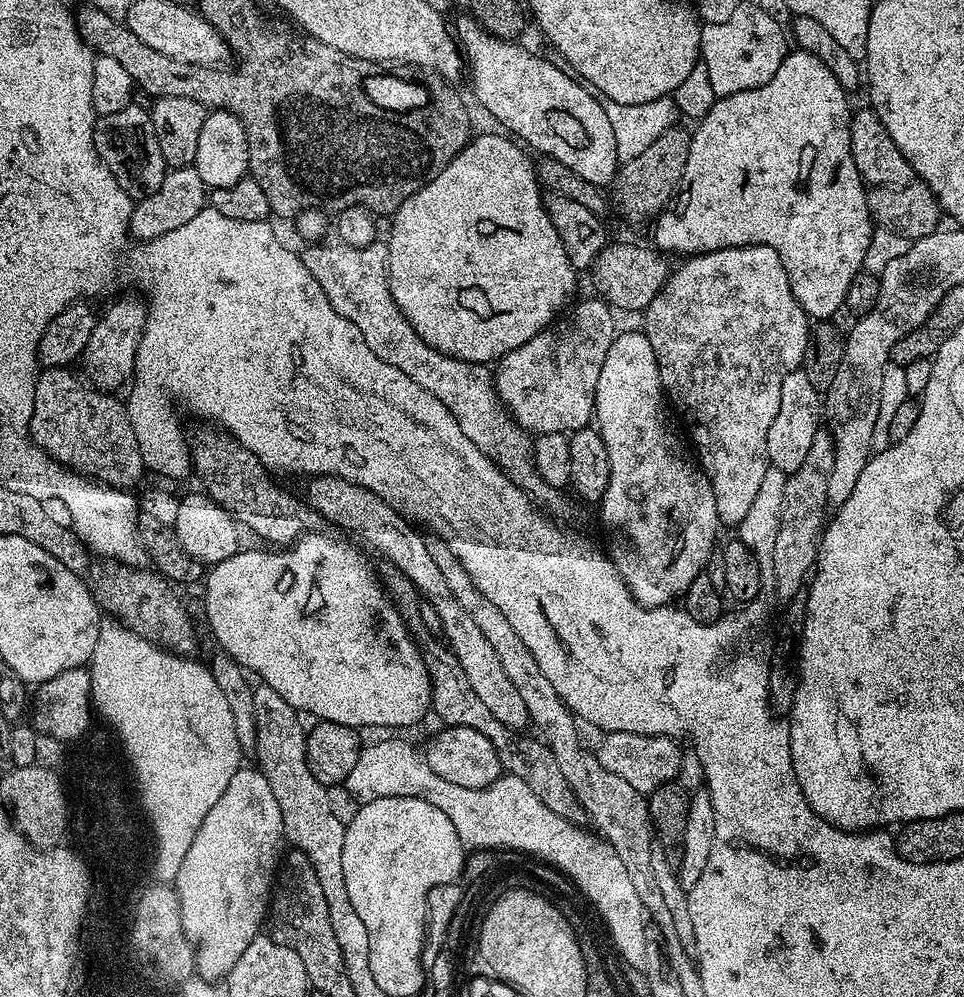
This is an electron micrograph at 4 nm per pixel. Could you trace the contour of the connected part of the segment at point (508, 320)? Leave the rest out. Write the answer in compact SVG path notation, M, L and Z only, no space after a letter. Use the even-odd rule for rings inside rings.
M473 135L468 145L430 183L422 185L417 192L410 194L410 198L406 198L406 202L402 202L402 206L398 206L390 220L392 233L386 237L390 294L398 310L402 310L402 314L410 322L410 326L414 326L417 334L430 346L434 346L434 350L455 360L489 366L495 365L506 354L510 354L510 350L518 350L518 346L530 342L530 338L543 332L573 303L572 295L576 292L578 276L578 269L572 265L566 254L566 246L562 246L562 238L558 238L558 230L554 230L554 222L550 222L546 196L539 178L536 177L533 157L515 139L504 136Z

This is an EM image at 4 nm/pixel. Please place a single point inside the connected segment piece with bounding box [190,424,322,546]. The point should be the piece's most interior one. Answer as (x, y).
(233, 477)

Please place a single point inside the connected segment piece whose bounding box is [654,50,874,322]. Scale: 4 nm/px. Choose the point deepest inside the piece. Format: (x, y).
(772, 166)

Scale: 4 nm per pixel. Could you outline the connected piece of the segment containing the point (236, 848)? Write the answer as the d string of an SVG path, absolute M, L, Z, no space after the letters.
M242 766L234 778L230 778L230 786L222 790L222 798L218 798L210 814L206 814L206 822L198 826L198 834L194 834L194 842L190 850L186 850L186 858L182 858L182 866L174 881L182 930L196 949L196 972L201 980L223 981L234 962L242 958L246 946L261 935L276 873L286 848L282 810L278 810L274 790L270 790L270 782L261 774L259 767L251 767Z

